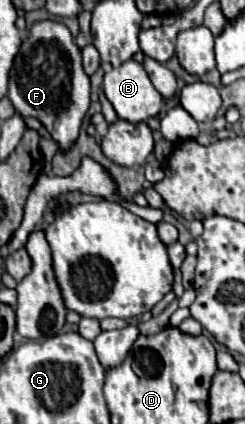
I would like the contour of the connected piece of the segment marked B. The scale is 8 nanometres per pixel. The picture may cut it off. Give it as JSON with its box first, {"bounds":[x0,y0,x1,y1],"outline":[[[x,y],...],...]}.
{"bounds":[103,59,163,121],"outline":[[[133,59],[105,73],[103,91],[123,121],[147,121],[157,117],[163,107],[163,97],[153,87],[147,71]]]}

